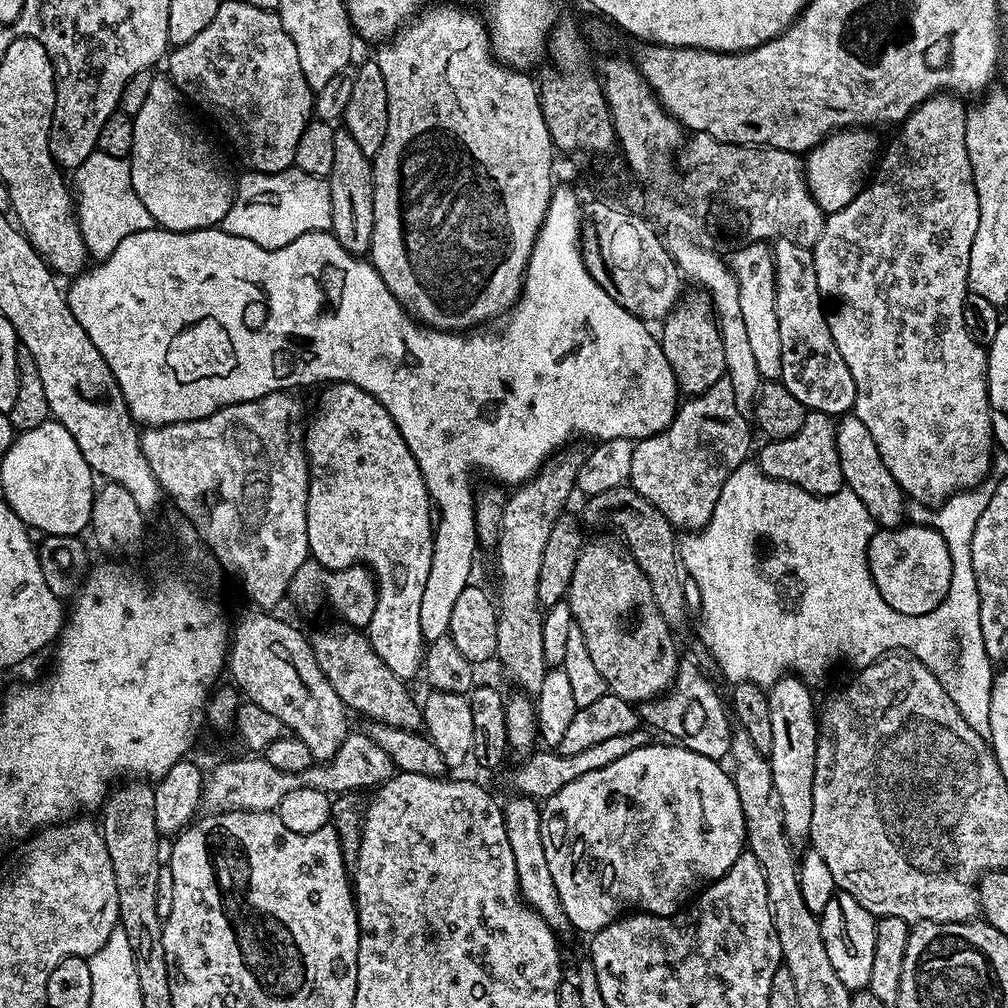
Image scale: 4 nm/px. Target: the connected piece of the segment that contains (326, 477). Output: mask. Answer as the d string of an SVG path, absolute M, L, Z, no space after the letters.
M343 382L333 383L323 392L320 404L324 409L307 421L303 437L304 451L308 454L308 551L311 559L326 570L357 566L370 569L376 578L376 605L374 618L370 618L366 629L367 638L378 658L394 670L399 680L408 682L415 672L417 675L421 671L426 647L422 626L418 626L418 609L422 607L422 590L426 590L426 574L430 574L432 561L434 508L428 487L394 418L370 393Z

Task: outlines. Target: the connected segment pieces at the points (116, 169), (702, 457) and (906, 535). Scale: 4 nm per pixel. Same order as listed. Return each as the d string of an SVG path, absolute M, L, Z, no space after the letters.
M94 151L86 162L75 169L78 180L76 204L77 223L80 226L83 244L89 257L102 262L117 249L118 242L130 234L155 227L155 220L133 188L132 167L128 160L113 158L100 151Z
M726 378L685 401L677 407L672 425L665 432L633 443L634 459L630 462L628 484L651 502L673 528L699 530L710 522L726 478L749 459L753 425L750 420L748 425L740 409L741 401L734 398L734 386Z
M908 522L898 528L880 528L873 531L868 543L868 569L874 578L874 586L878 586L878 594L882 594L886 606L894 606L898 614L921 616L933 612L950 590L950 582L954 579L952 567L952 551L946 546L942 534L931 526L923 528L920 524Z

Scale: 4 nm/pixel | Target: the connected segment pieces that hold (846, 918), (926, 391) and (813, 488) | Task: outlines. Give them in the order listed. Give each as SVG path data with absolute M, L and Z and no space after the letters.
M835 891L830 902L826 903L824 912L818 916L820 922L820 933L822 942L826 946L826 958L830 958L830 966L842 978L842 986L849 990L864 990L868 988L870 982L870 970L874 966L874 938L876 937L877 917L868 913L868 908L862 906L858 898L854 898L849 892Z
M937 94L931 96L929 100L923 100L922 103L910 113L899 125L896 137L892 140L892 145L883 149L882 155L878 160L878 167L875 169L874 175L870 182L865 183L860 189L859 194L848 203L842 210L827 213L824 222L824 232L818 238L816 247L812 249L812 257L814 258L814 270L818 274L818 290L821 297L826 301L826 312L828 325L830 326L830 334L834 338L834 346L838 346L838 354L842 354L842 358L846 362L846 366L850 366L850 374L854 378L854 386L856 387L856 406L854 414L862 422L862 426L866 426L866 430L870 430L870 438L874 438L874 446L878 446L878 454L882 454L882 462L886 462L886 470L890 470L890 474L894 474L894 478L898 482L900 489L909 497L912 496L920 504L932 504L931 506L939 506L945 500L949 500L951 496L955 496L958 492L967 492L981 483L980 479L987 474L992 468L992 448L994 449L994 435L992 433L992 408L988 405L988 353L985 345L979 344L973 336L966 330L966 326L962 322L962 306L964 299L967 298L970 291L968 286L968 271L970 270L970 246L974 242L974 234L978 234L978 194L974 190L974 178L972 177L972 167L970 166L970 154L966 150L966 104L963 99L957 98L952 94Z
M808 412L802 422L802 430L785 440L768 440L760 452L758 467L770 478L797 484L815 496L833 496L845 487L842 462L836 445L837 421L825 412Z

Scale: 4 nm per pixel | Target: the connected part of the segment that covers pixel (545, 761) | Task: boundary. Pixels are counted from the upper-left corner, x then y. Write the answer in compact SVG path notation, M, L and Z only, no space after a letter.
M637 730L630 734L618 734L618 738L606 738L606 742L598 742L597 745L589 746L587 750L582 750L578 754L561 756L555 750L533 751L524 758L526 760L514 772L509 774L508 784L513 788L513 793L527 796L529 800L543 802L549 800L551 796L556 796L558 790L562 790L562 786L570 786L570 782L582 778L582 774L602 770L602 766L610 766L610 762L626 758L626 754L645 747L649 740L650 737L644 733L644 730Z

